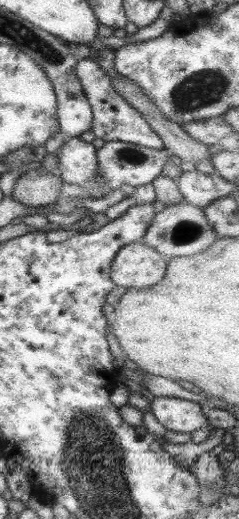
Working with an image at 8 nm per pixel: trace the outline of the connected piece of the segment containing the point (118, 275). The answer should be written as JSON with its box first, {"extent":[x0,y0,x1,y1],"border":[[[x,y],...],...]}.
{"extent":[110,242,167,289],"border":[[[131,242],[114,255],[110,278],[115,286],[126,289],[144,289],[158,284],[164,278],[167,259],[143,242]]]}

